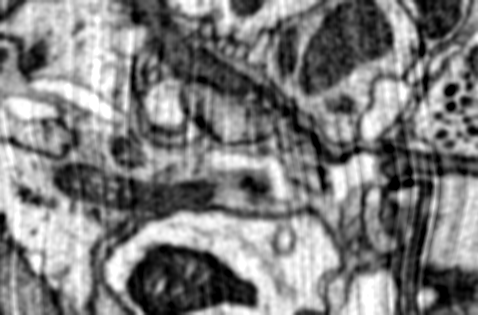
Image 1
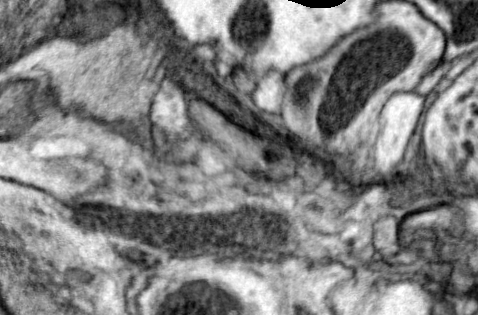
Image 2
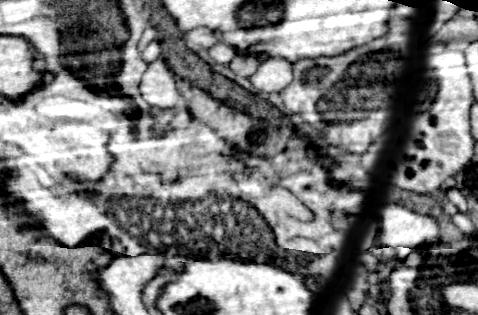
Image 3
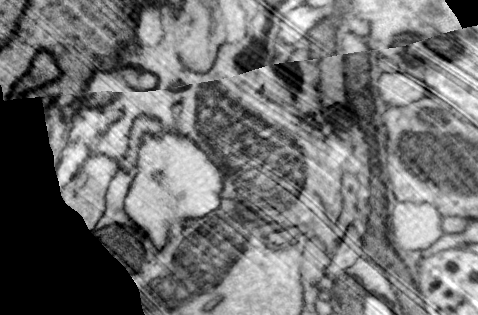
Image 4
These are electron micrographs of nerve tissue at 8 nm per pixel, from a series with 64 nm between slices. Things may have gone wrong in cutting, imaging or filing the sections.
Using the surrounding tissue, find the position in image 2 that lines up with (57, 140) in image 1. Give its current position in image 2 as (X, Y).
(61, 177)

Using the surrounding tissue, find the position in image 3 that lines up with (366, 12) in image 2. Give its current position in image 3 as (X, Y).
(376, 25)

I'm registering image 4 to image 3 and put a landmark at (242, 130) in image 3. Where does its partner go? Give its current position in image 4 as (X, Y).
(333, 102)

